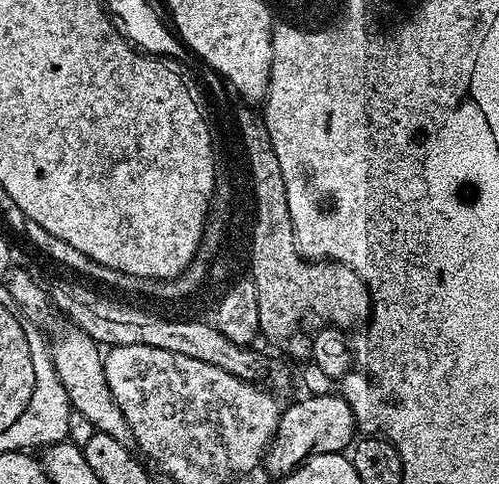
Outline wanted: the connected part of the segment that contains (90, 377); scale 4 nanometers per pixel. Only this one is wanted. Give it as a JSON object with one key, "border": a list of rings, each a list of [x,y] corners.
{"border":[[[66,327],[66,330],[52,341],[50,355],[56,375],[64,387],[70,400],[71,410],[78,413],[91,426],[91,430],[112,435],[123,447],[130,449],[130,434],[132,427],[128,427],[128,419],[124,419],[124,411],[112,399],[112,387],[108,387],[108,379],[104,371],[104,353],[97,341],[94,341],[82,329]]]}

